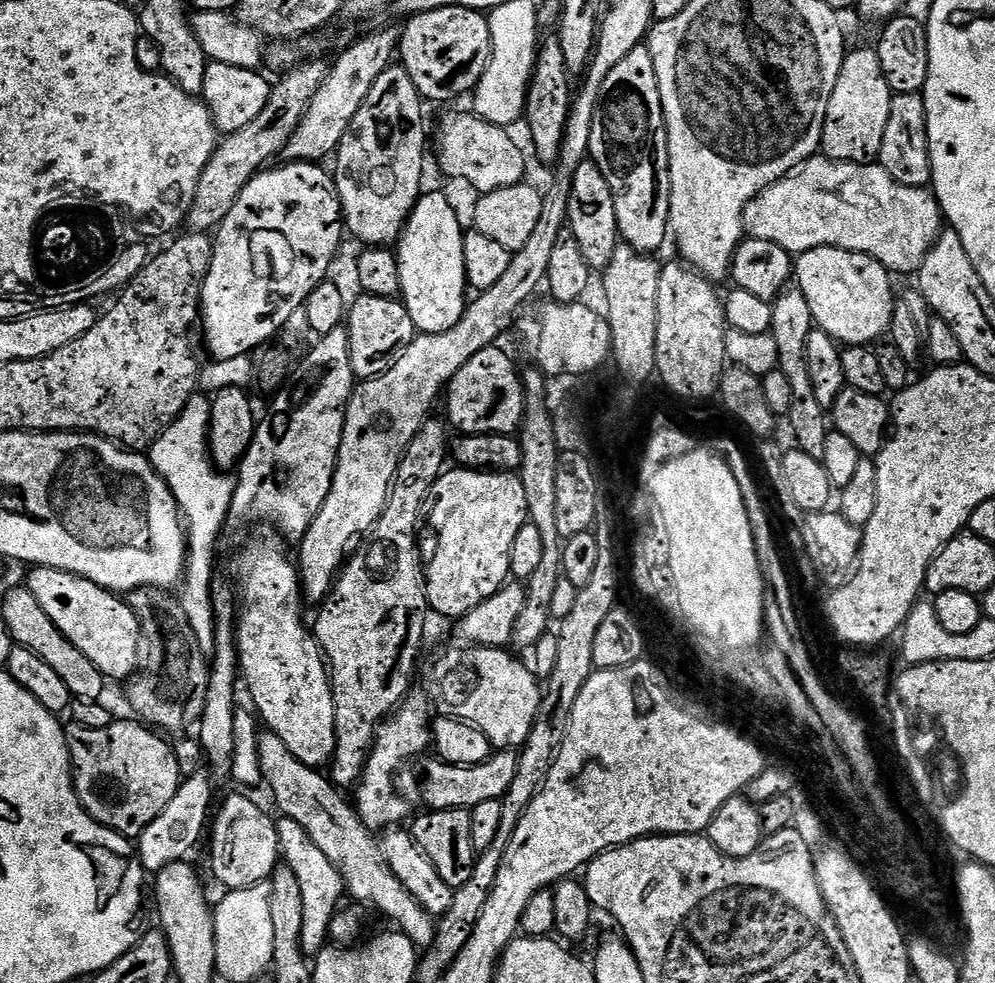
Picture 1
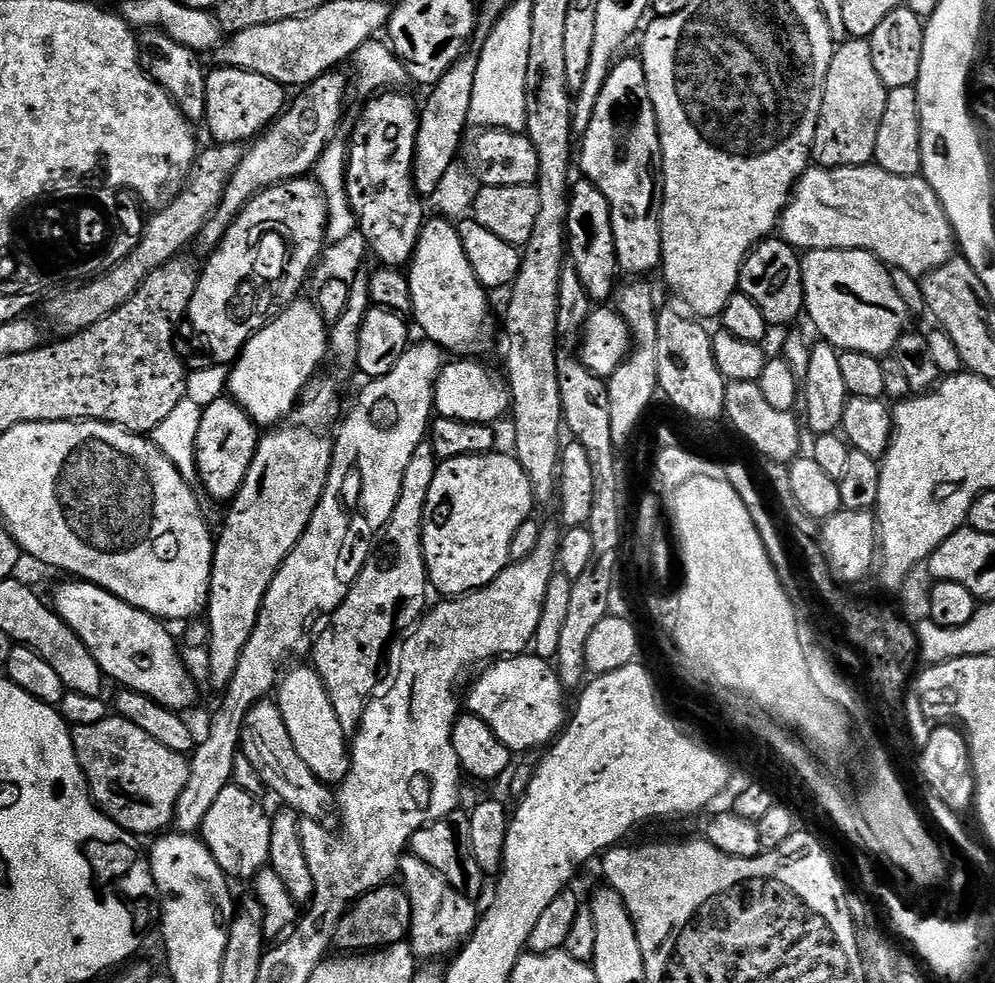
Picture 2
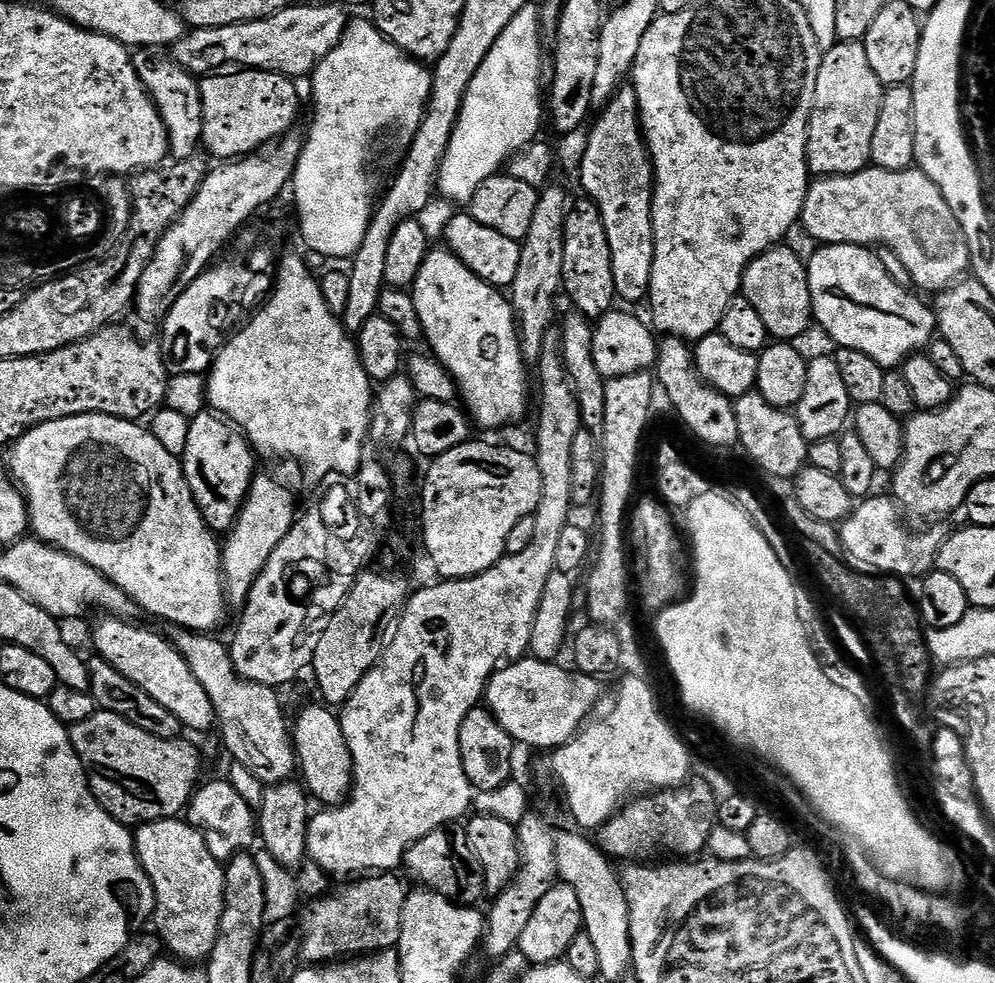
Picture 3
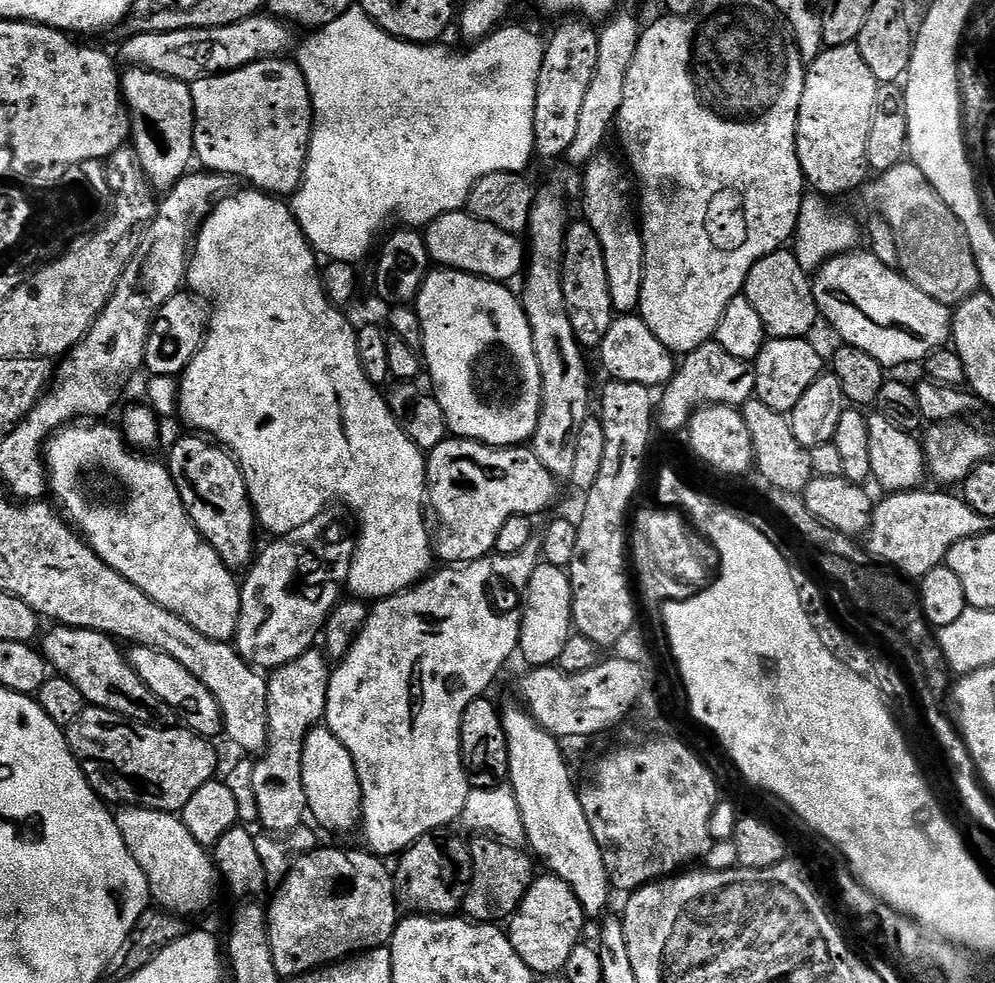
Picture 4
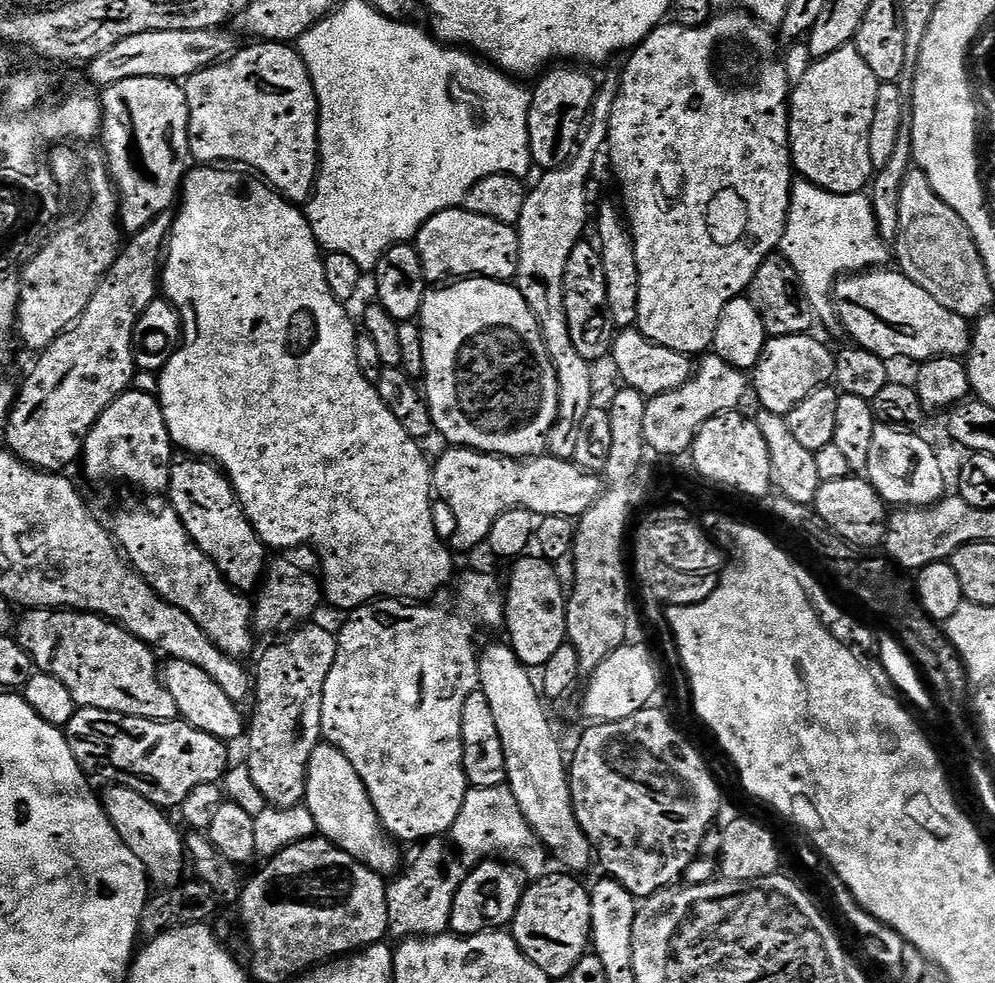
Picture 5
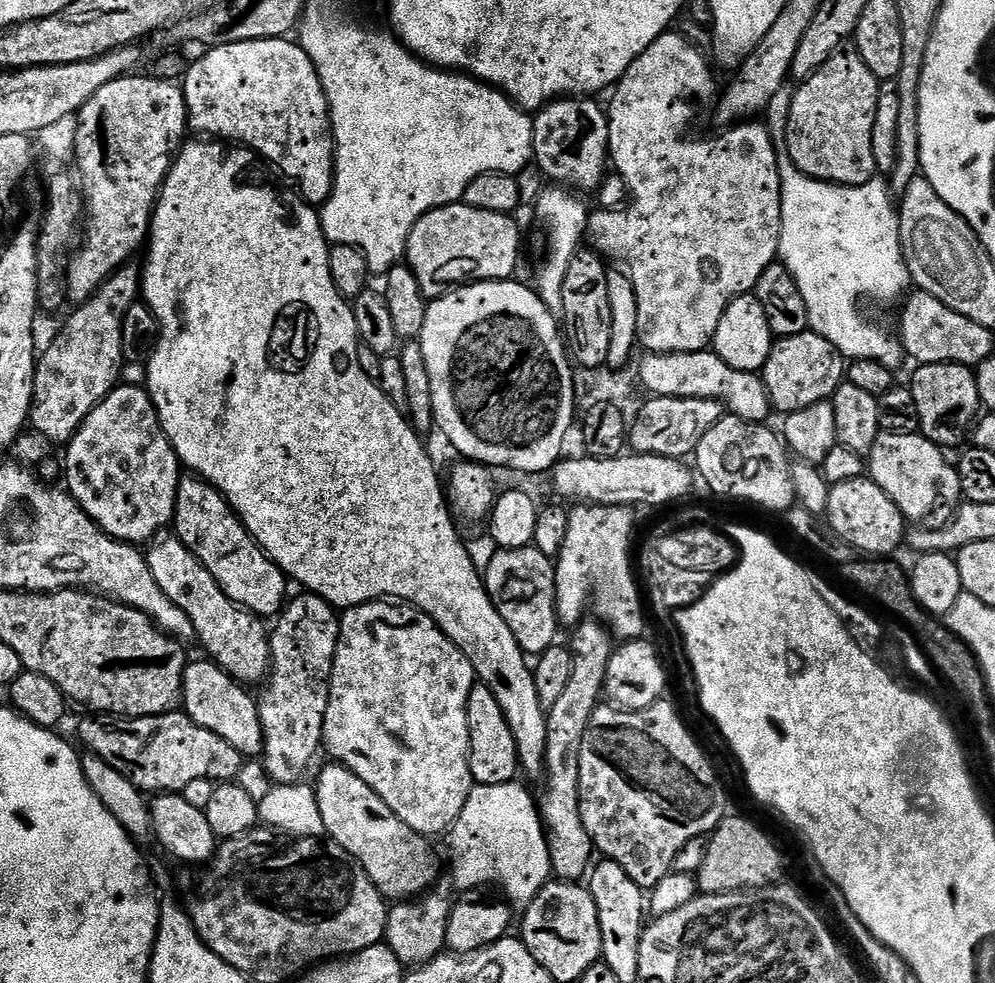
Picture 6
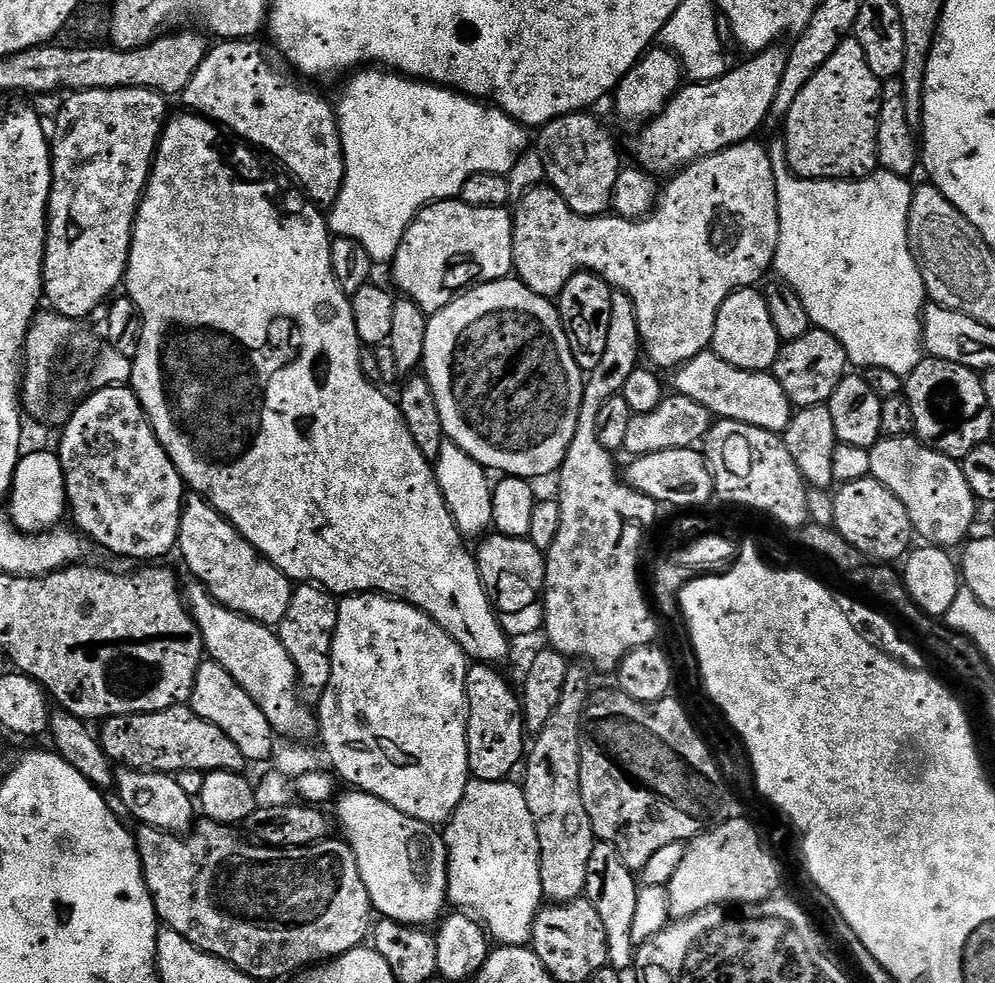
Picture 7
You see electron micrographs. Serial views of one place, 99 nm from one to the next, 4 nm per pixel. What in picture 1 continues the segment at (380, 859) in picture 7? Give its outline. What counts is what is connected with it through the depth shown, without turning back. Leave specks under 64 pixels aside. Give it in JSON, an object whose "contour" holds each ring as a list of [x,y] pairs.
{"contour":[[[264,526],[257,536],[248,540],[248,545],[236,556],[236,580],[238,585],[239,616],[236,629],[236,645],[240,648],[240,670],[242,680],[248,683],[252,695],[251,707],[262,714],[262,724],[286,742],[290,754],[306,766],[319,769],[331,761],[336,749],[336,727],[334,726],[334,698],[332,682],[320,643],[304,625],[300,617],[302,601],[302,576],[295,559],[288,557],[285,541],[271,527]]]}

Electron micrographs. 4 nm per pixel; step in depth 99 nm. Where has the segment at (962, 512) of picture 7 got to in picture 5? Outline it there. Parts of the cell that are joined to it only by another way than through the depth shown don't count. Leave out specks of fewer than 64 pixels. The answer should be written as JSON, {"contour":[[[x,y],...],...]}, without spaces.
{"contour":[[[877,423],[874,442],[870,442],[870,462],[866,479],[889,506],[928,508],[944,499],[944,468],[923,435],[903,432],[888,424]]]}

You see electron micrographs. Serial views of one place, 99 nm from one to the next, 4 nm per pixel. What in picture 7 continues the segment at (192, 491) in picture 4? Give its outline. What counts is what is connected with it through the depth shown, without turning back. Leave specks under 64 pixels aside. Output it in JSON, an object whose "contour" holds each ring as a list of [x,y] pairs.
{"contour":[[[199,494],[189,495],[184,501],[184,509],[180,512],[179,552],[189,574],[192,575],[191,579],[201,584],[218,603],[229,608],[231,612],[237,612],[240,616],[269,626],[278,626],[282,618],[286,618],[286,610],[290,610],[293,581],[283,572],[279,572],[231,522],[225,520],[220,511]]]}

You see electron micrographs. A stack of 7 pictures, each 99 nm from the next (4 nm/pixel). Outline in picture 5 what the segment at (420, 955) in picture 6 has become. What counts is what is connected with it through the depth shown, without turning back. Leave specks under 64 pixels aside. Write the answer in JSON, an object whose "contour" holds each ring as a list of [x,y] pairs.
{"contour":[[[447,839],[426,840],[417,848],[420,849],[409,860],[407,857],[402,871],[388,884],[388,930],[396,942],[445,935],[450,929],[454,898],[466,875],[465,861],[453,851]]]}

